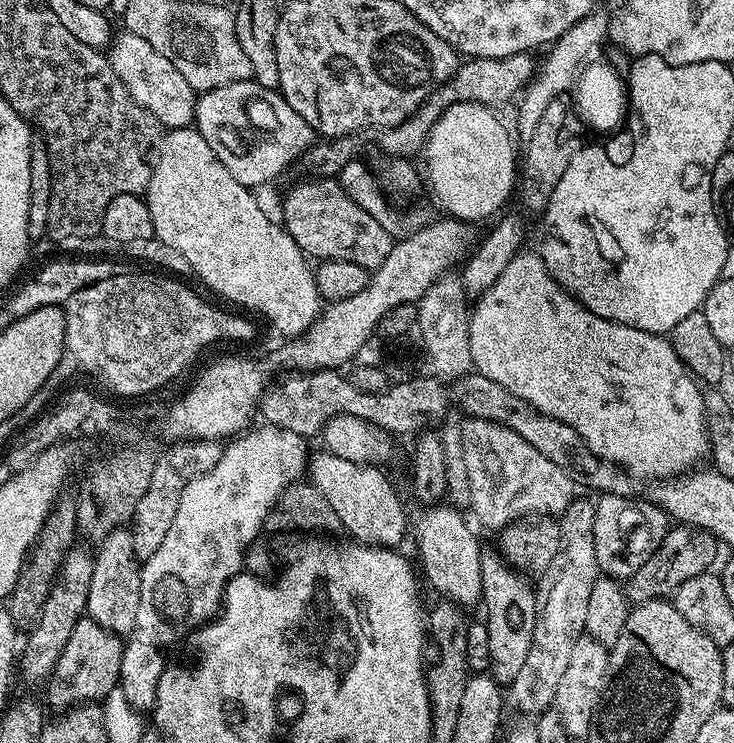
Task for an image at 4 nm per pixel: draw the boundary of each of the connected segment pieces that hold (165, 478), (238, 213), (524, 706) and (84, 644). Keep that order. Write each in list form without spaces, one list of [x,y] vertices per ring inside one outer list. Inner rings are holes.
[[[181,440],[168,447],[172,448],[157,455],[154,474],[150,474],[150,486],[146,494],[142,494],[130,521],[134,554],[141,562],[149,560],[158,551],[158,546],[162,546],[166,533],[174,522],[174,514],[178,511],[178,498],[182,498],[182,490],[186,490],[188,483],[196,476],[212,470],[220,461],[222,451],[221,445],[214,440]]]
[[[195,126],[167,129],[148,153],[148,164],[150,182],[146,199],[150,218],[154,218],[155,237],[164,242],[172,254],[180,255],[196,271],[197,278],[210,291],[221,296],[221,301],[229,300],[224,302],[265,316],[284,338],[303,336],[322,311],[316,274],[309,257],[305,256],[294,238],[290,238],[283,226],[277,221],[275,224],[264,213],[263,206],[256,201],[257,193],[242,186],[238,178],[234,178],[234,174],[218,162],[218,154],[210,150],[206,138],[202,138]]]
[[[573,499],[572,505],[560,513],[560,541],[558,554],[550,561],[550,566],[539,577],[536,593],[536,621],[534,638],[530,642],[530,654],[526,663],[518,670],[518,678],[507,685],[506,700],[520,712],[539,714],[556,703],[558,682],[570,662],[574,642],[584,632],[586,610],[590,607],[590,590],[598,578],[594,558],[594,510],[595,503],[590,499]]]
[[[88,615],[83,616],[70,633],[66,646],[62,646],[62,654],[58,654],[58,662],[49,678],[46,691],[49,709],[67,710],[77,704],[94,704],[104,701],[120,683],[122,670],[122,654],[125,641],[106,626],[100,626]]]

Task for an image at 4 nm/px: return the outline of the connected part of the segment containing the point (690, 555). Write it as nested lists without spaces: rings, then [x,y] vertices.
[[[676,524],[668,533],[659,537],[652,557],[626,581],[626,595],[633,605],[644,604],[648,600],[663,600],[671,597],[690,578],[709,571],[716,560],[718,541],[706,530],[691,528],[688,524]]]

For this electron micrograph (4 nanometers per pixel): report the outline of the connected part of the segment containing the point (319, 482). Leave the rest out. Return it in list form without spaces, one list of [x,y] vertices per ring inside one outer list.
[[[320,450],[320,453],[313,455],[308,461],[307,475],[310,482],[316,487],[326,498],[326,502],[330,502],[330,507],[338,514],[338,518],[342,518],[342,526],[344,532],[347,533],[353,541],[363,542],[365,544],[375,544],[382,548],[395,549],[400,546],[404,540],[404,535],[409,535],[410,518],[404,514],[404,504],[400,501],[400,496],[396,493],[388,476],[384,473],[383,467],[374,464],[359,464],[358,462],[350,462],[347,458],[338,458],[334,454],[330,454],[327,450]]]

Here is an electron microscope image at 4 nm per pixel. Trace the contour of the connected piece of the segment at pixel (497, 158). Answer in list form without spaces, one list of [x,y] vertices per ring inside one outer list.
[[[456,103],[448,110],[444,111],[442,118],[435,123],[435,126],[431,128],[431,132],[428,135],[427,142],[422,149],[422,157],[424,156],[424,164],[426,166],[426,178],[428,180],[428,186],[430,188],[430,194],[435,204],[448,215],[451,219],[466,221],[471,224],[478,223],[478,220],[484,220],[490,217],[492,214],[497,215],[502,209],[500,209],[509,198],[511,192],[515,191],[518,184],[519,173],[519,157],[520,157],[520,139],[519,132],[517,130],[517,118],[514,114],[508,114],[508,116],[500,116],[497,109],[494,109],[489,104],[484,103]]]

